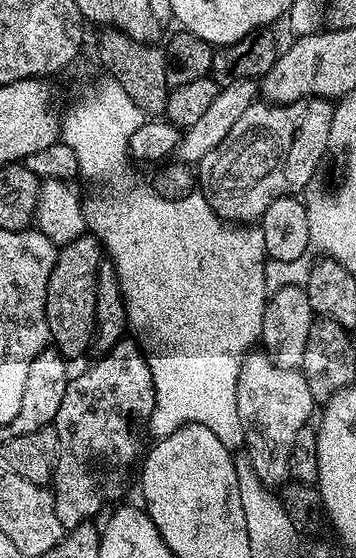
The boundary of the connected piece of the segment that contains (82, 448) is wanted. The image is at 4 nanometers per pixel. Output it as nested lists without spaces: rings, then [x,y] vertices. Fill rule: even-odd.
[[[135,339],[118,341],[109,352],[96,359],[100,360],[94,361],[81,376],[73,375],[69,379],[66,395],[62,397],[62,406],[58,406],[54,421],[60,439],[60,453],[50,488],[54,493],[54,510],[58,514],[58,522],[62,522],[65,530],[89,523],[96,518],[92,516],[98,515],[111,500],[123,494],[132,463],[141,459],[140,439],[146,436],[148,419],[156,405],[156,390],[148,358]]]

